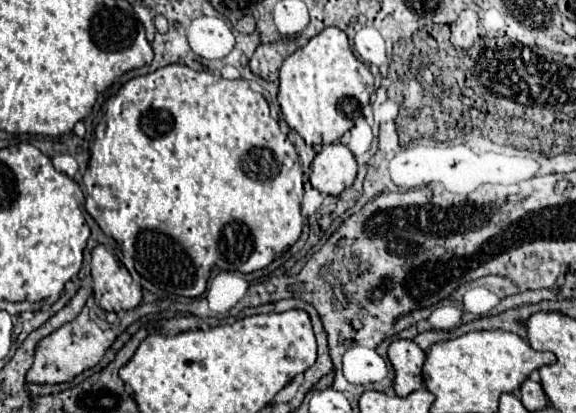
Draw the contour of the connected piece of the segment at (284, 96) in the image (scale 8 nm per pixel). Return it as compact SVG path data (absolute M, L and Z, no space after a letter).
M327 27L283 61L277 101L287 125L295 129L307 145L329 145L353 127L373 91L373 75L369 67L351 53L347 35L337 27Z

